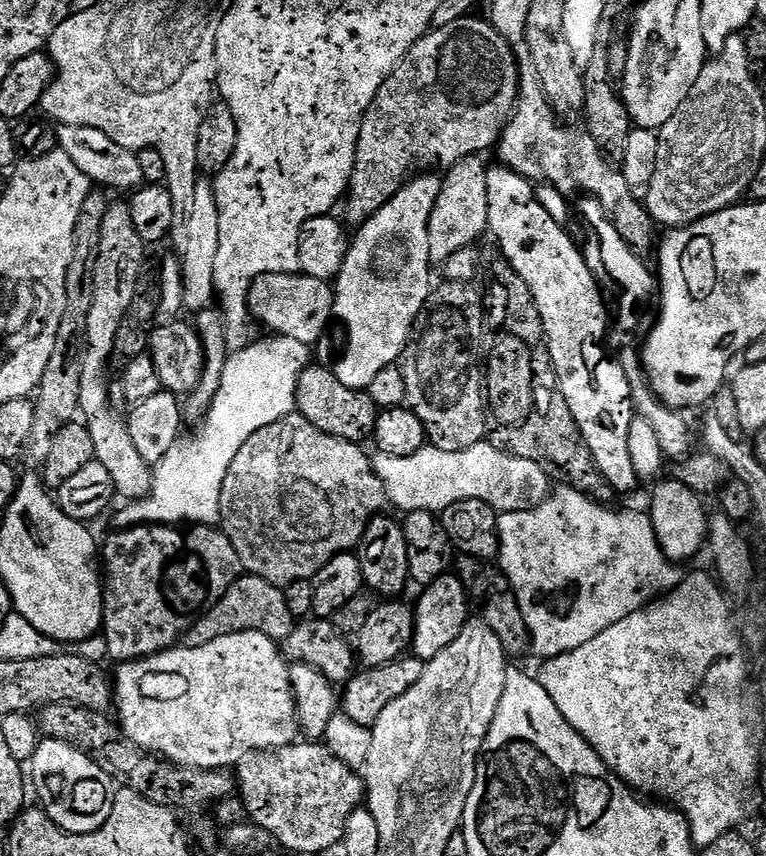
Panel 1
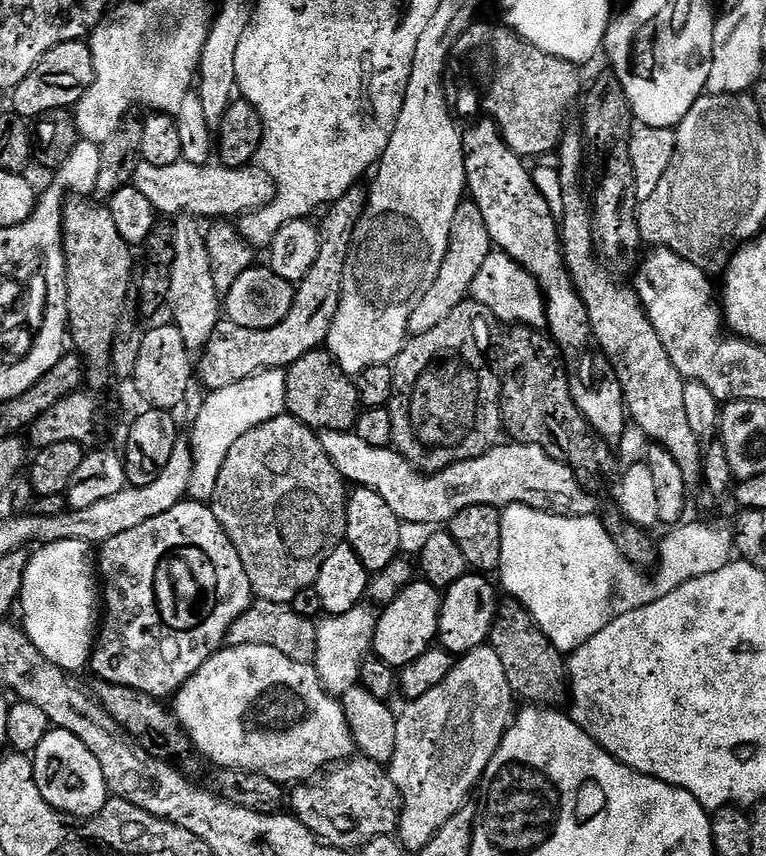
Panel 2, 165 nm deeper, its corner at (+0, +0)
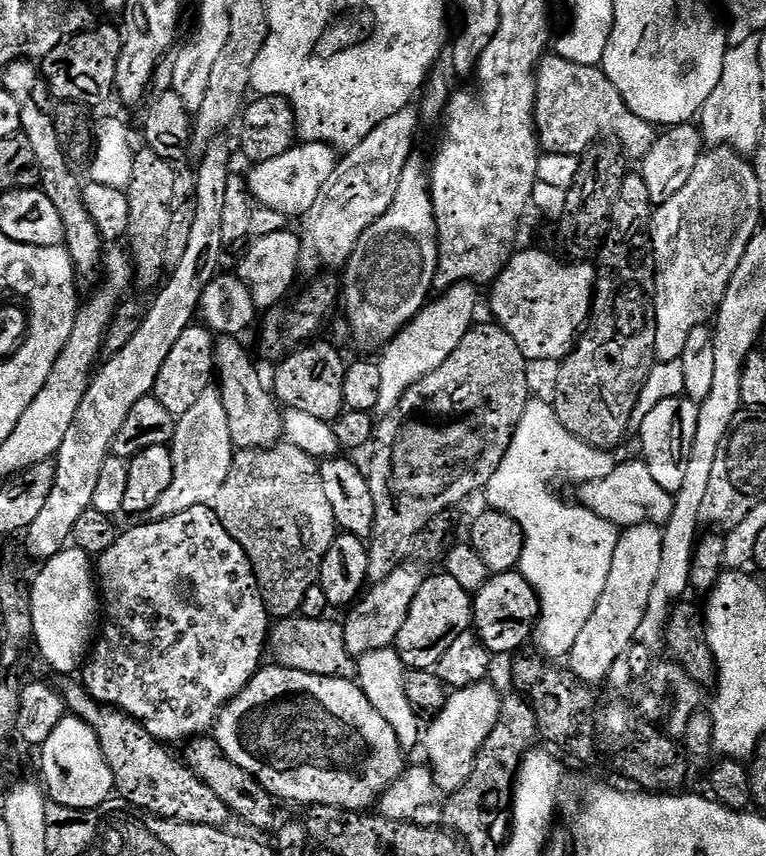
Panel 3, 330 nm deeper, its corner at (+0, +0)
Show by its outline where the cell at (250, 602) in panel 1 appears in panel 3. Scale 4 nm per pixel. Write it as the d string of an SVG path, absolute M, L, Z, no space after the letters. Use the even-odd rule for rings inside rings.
M280 618L271 625L267 647L270 656L281 668L302 670L306 674L351 680L356 675L357 659L352 657L344 642L341 625L332 618L306 620L303 618Z

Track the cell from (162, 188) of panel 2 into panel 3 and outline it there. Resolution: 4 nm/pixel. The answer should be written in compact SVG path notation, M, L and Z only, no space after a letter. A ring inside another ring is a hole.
M297 142L290 150L286 150L286 154L278 154L278 158L270 158L270 162L252 164L249 172L246 172L247 188L253 198L262 206L268 207L272 211L278 211L287 218L293 218L293 216L303 218L310 210L310 206L314 206L318 194L322 194L322 186L326 186L326 182L330 182L330 174L334 174L337 163L337 149L328 144Z

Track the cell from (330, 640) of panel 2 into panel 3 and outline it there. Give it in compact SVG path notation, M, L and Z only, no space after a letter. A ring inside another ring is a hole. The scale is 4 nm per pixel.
M415 563L406 564L397 566L386 579L373 583L363 593L359 603L349 611L353 612L342 620L346 650L352 657L359 658L368 655L369 652L377 652L395 645L398 630L402 630L402 622L406 622L406 614L410 614L414 596L418 594L420 583L425 577L425 573Z

